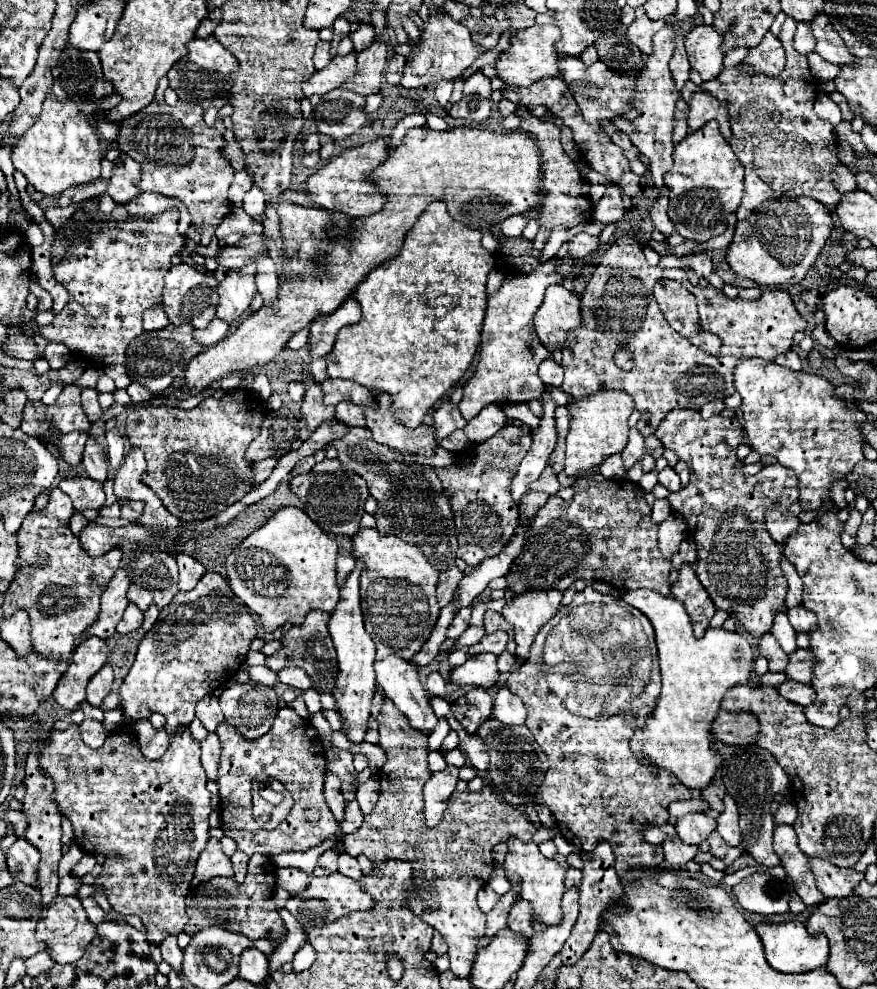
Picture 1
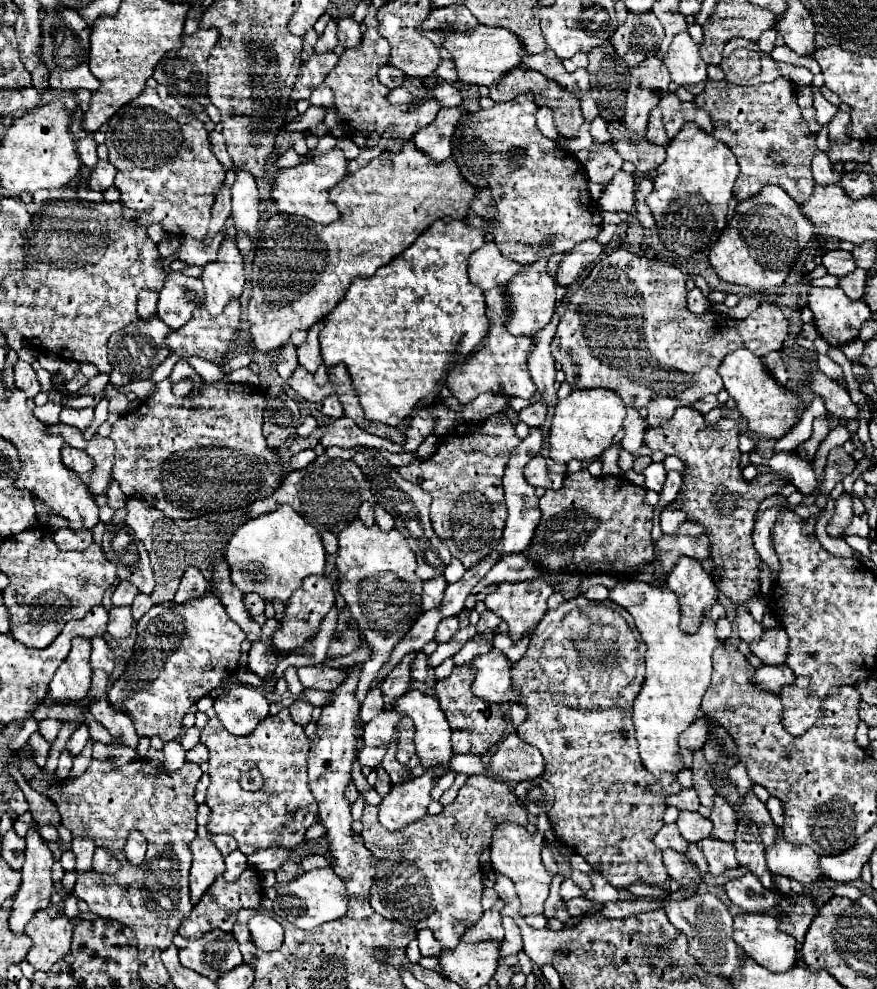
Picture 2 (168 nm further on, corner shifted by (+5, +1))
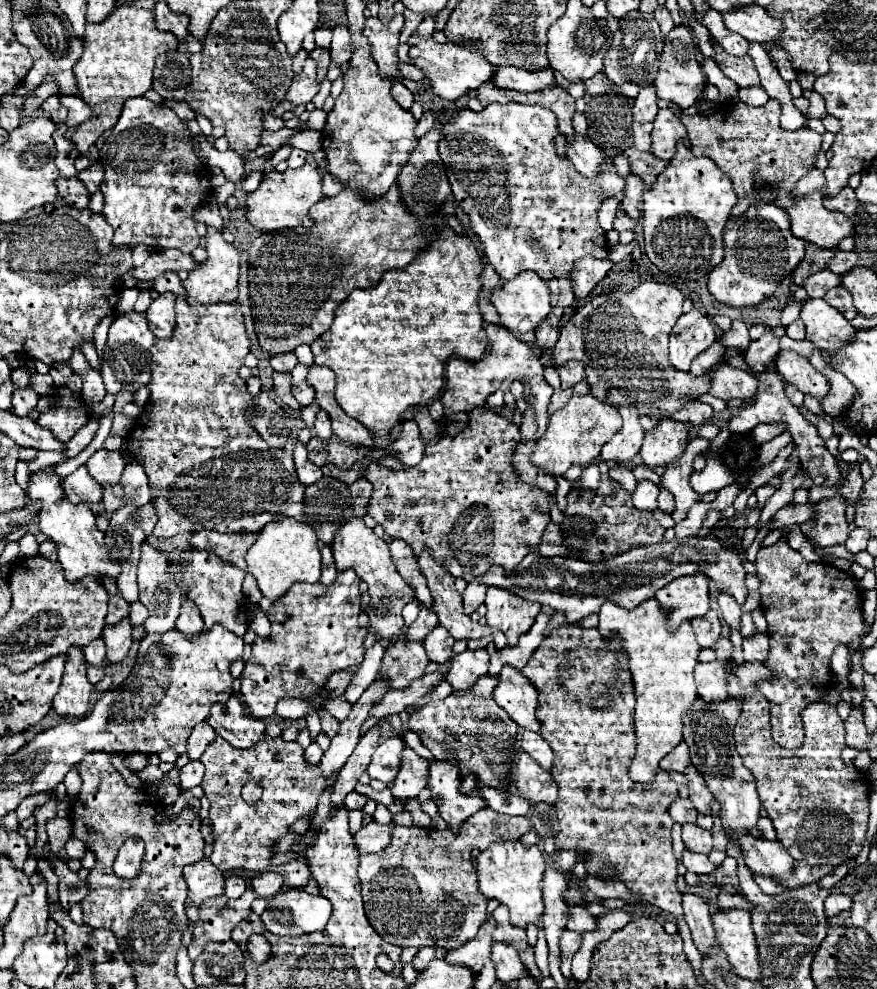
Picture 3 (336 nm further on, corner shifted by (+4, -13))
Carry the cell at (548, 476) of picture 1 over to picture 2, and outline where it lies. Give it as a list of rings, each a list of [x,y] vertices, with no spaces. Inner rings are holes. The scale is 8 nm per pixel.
[[[540,453],[534,455],[534,459],[530,459],[530,463],[524,467],[524,477],[532,487],[550,487],[548,467],[546,467],[546,461]]]

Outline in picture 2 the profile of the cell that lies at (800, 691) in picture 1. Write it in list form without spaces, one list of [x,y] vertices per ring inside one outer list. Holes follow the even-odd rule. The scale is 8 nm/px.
[[[760,665],[754,673],[754,683],[762,689],[768,689],[772,693],[780,693],[784,685],[790,685],[794,681],[794,673],[784,665]]]

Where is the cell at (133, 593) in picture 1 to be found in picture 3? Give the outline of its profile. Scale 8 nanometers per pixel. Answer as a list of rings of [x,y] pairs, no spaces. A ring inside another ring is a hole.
[[[115,595],[109,599],[109,613],[105,617],[105,623],[113,625],[113,623],[119,623],[121,619],[129,617],[129,609],[131,609],[131,603],[127,603],[121,595]]]

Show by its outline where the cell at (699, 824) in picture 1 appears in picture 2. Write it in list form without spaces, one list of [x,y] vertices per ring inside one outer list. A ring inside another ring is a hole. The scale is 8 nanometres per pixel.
[[[680,811],[676,825],[680,829],[680,835],[690,843],[698,843],[710,837],[712,833],[712,823],[704,819],[700,813],[692,813],[692,811]]]

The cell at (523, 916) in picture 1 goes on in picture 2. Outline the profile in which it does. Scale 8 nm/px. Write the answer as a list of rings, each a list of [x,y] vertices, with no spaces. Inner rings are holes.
[[[502,917],[502,925],[506,929],[506,935],[500,945],[500,957],[504,959],[508,955],[516,955],[522,951],[522,939],[520,939],[520,929],[512,917]]]

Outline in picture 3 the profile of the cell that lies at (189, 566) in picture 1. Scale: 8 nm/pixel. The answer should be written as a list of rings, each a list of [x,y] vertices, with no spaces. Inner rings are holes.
[[[185,599],[181,605],[181,615],[177,617],[177,629],[183,631],[185,635],[199,635],[199,631],[205,629],[205,623],[199,615],[199,609],[191,599]]]

